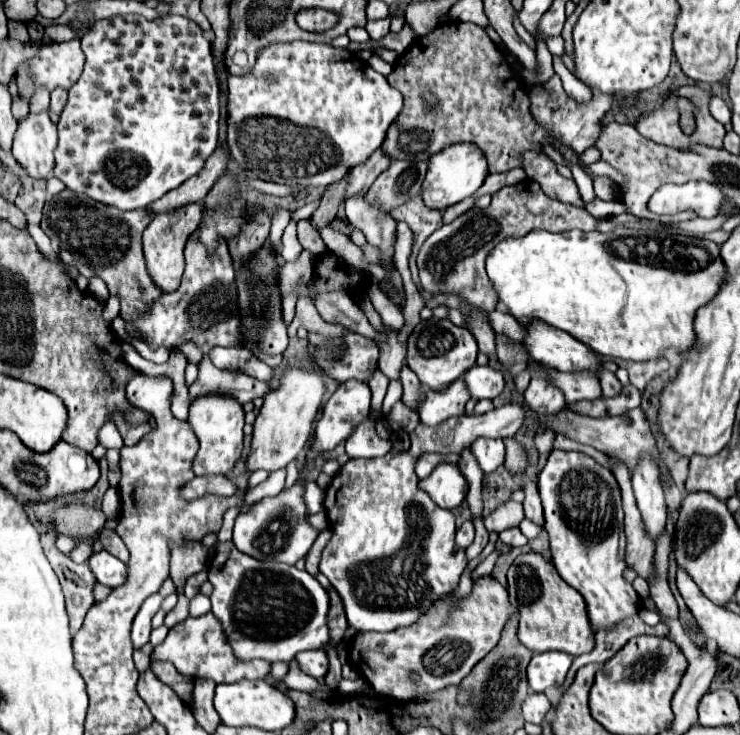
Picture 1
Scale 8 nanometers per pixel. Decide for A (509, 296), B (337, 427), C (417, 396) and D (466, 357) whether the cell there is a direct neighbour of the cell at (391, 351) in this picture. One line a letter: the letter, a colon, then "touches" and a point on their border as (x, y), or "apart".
A: apart
B: apart
C: touches (400, 371)
D: touches (405, 353)

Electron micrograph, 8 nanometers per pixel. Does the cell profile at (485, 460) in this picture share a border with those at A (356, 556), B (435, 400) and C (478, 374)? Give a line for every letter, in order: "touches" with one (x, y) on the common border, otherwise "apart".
A: touches (486, 438)
B: apart
C: apart

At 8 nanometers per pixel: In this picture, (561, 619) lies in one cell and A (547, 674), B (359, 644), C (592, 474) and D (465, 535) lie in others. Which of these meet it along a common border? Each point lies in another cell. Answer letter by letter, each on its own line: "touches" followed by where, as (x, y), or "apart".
A: touches (555, 651)
B: touches (510, 601)
C: touches (575, 589)
D: apart

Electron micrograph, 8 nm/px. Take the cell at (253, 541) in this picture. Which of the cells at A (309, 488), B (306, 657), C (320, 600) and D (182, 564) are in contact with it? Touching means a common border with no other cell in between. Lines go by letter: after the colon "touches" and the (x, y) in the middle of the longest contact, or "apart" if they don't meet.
A: touches (302, 498)
B: apart
C: touches (259, 558)
D: apart

